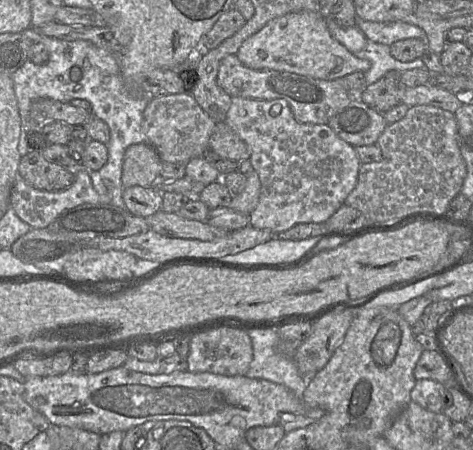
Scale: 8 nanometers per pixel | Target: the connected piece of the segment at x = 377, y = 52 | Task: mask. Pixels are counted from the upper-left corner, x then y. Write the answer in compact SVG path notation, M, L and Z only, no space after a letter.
M371 40L367 41L367 44L361 51L356 52L356 56L371 63L370 69L364 73L367 85L375 83L388 71L403 73L412 69L426 69L421 58L411 62L401 62L391 55L389 45L375 43Z

